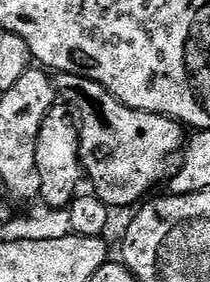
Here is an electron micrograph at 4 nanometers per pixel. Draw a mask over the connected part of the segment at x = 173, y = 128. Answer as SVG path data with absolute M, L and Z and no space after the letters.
M62 72L54 75L52 82L54 93L70 104L68 107L76 119L78 154L84 175L93 183L92 191L110 210L140 205L160 182L161 175L163 180L169 159L182 151L186 129L169 116L120 104L107 89L85 76Z

